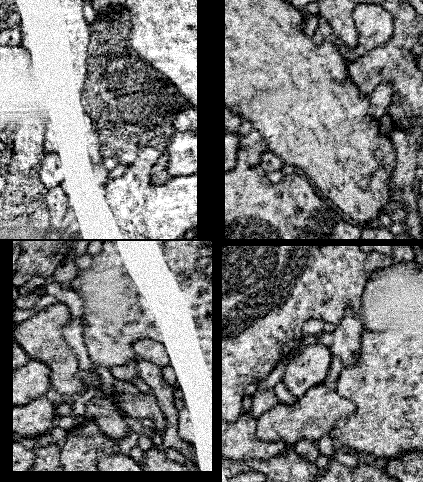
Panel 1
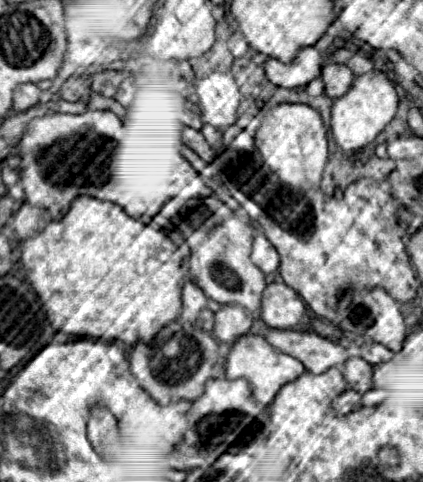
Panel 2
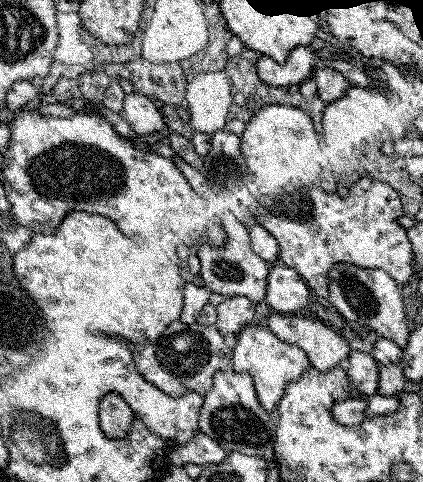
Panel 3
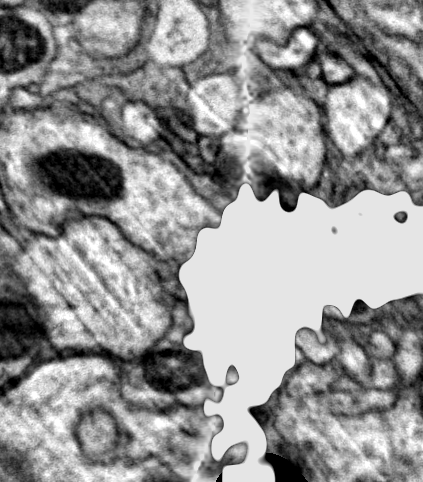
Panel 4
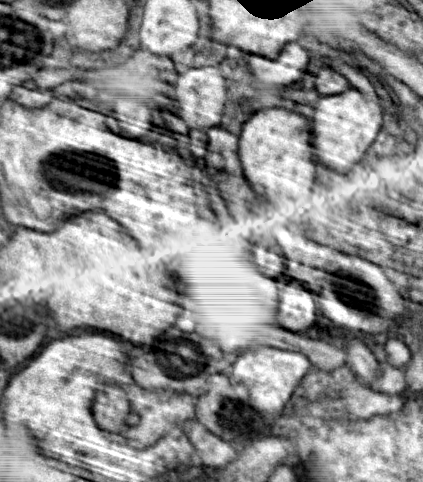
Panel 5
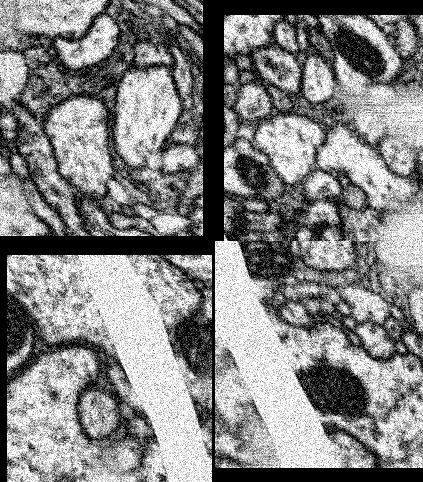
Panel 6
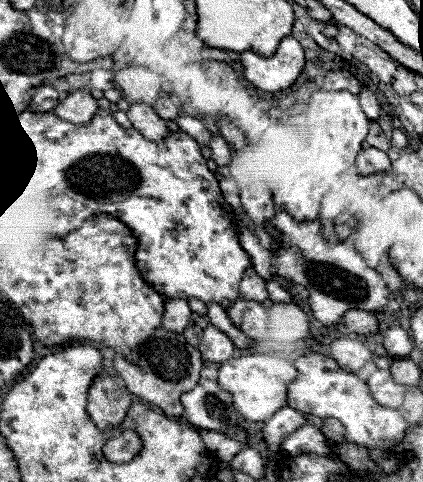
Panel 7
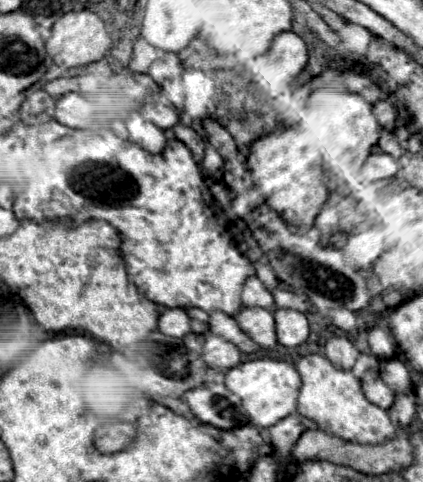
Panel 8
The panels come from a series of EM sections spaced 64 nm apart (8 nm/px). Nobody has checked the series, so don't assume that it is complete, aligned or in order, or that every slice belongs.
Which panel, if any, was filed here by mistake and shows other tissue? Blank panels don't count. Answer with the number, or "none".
1

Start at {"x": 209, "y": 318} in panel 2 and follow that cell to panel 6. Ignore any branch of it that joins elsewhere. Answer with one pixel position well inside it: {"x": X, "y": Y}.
{"x": 229, "y": 93}

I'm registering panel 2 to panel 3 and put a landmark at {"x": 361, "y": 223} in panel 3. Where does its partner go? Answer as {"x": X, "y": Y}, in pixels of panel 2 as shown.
{"x": 356, "y": 234}

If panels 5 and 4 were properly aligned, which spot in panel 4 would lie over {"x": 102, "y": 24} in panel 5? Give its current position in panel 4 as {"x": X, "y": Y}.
{"x": 110, "y": 32}

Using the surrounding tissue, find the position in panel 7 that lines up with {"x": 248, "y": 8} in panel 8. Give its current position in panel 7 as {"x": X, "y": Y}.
{"x": 253, "y": 14}

